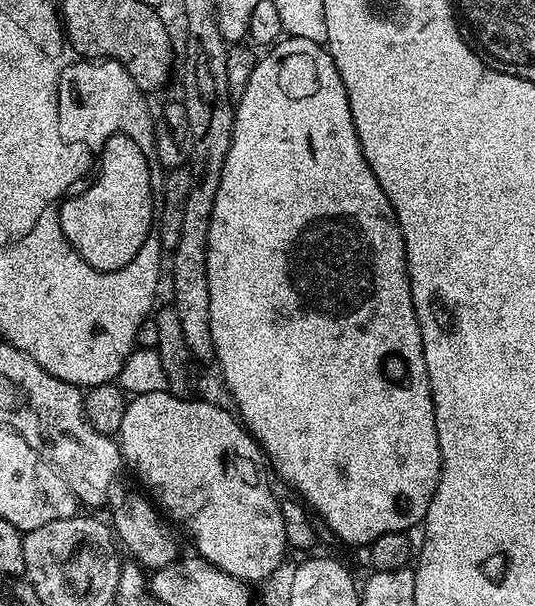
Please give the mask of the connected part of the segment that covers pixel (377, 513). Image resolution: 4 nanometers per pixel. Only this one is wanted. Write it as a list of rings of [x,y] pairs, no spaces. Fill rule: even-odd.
[[[287,36],[263,53],[266,54],[255,60],[252,79],[248,79],[244,95],[236,102],[232,143],[228,147],[228,159],[224,159],[224,171],[220,175],[222,185],[216,191],[211,229],[208,231],[208,289],[230,289],[230,293],[211,295],[214,357],[238,404],[237,416],[250,436],[260,443],[273,472],[278,472],[299,494],[294,493],[326,520],[327,527],[344,544],[369,547],[373,541],[380,539],[380,535],[406,533],[413,525],[414,528],[421,526],[442,470],[434,400],[428,367],[424,363],[420,327],[412,303],[410,276],[406,270],[404,235],[388,195],[364,159],[364,151],[352,123],[348,91],[344,91],[344,79],[340,79],[340,71],[336,71],[329,48],[312,43],[312,39]]]

